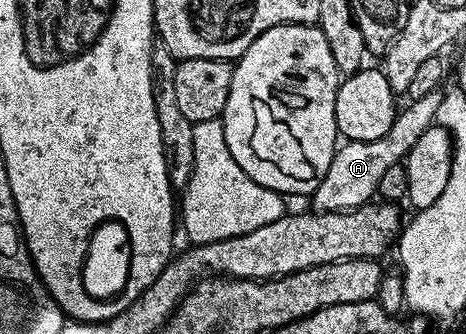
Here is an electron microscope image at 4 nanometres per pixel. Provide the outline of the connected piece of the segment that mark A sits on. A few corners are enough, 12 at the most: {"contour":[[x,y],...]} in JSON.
{"contour":[[441,94],[397,112],[382,139],[345,140],[310,194],[347,213],[377,196],[382,175],[437,124]]}

